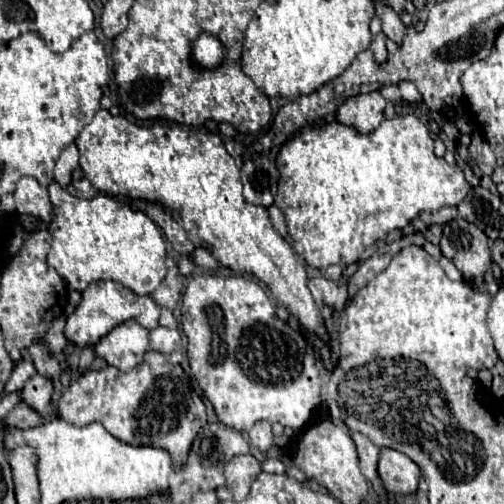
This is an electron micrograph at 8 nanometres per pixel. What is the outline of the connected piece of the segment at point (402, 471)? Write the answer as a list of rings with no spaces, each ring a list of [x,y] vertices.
[[[384,447],[380,451],[380,463],[378,463],[380,479],[384,481],[384,487],[392,495],[410,495],[416,493],[420,483],[420,467],[408,459],[404,453],[396,449]]]

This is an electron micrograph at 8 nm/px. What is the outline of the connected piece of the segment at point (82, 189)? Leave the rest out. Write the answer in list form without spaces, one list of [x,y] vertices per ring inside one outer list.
[[[80,179],[80,181],[72,181],[68,185],[68,191],[76,197],[82,197],[82,199],[92,199],[98,195],[98,191],[88,183],[88,179]]]

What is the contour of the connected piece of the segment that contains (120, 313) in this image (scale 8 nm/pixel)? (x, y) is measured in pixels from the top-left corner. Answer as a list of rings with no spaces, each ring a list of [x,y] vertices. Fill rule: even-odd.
[[[96,281],[92,285],[88,285],[86,291],[82,291],[82,301],[80,305],[76,307],[76,311],[68,317],[66,321],[66,337],[84,347],[84,345],[96,345],[104,335],[108,335],[114,327],[122,325],[124,321],[138,321],[142,327],[146,327],[148,331],[150,329],[156,329],[160,323],[160,313],[162,313],[162,307],[152,299],[152,297],[140,297],[136,295],[134,291],[126,289],[124,285],[116,283],[116,281]]]

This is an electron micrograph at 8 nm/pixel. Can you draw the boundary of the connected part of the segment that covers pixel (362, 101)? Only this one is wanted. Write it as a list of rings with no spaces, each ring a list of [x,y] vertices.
[[[380,91],[356,95],[338,109],[336,119],[358,133],[372,133],[384,119],[386,103],[388,101],[380,95]]]

